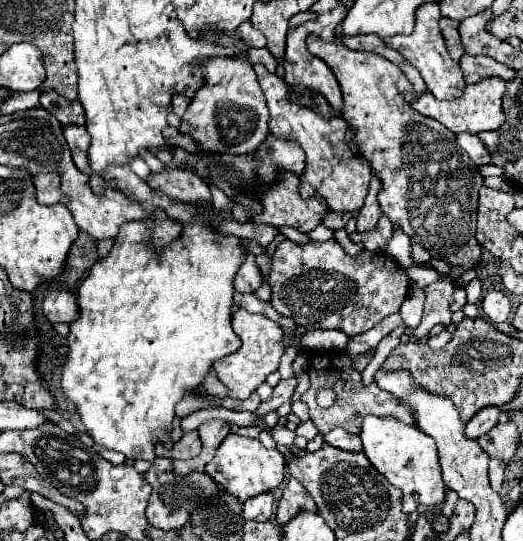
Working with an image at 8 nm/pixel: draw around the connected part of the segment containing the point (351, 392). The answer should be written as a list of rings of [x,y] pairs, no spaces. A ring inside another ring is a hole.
[[[299,326],[295,328],[295,334],[293,334],[293,330],[285,332],[285,334],[283,334],[283,346],[285,346],[285,348],[287,348],[287,346],[295,346],[295,348],[297,348],[297,354],[307,356],[307,362],[309,362],[307,374],[309,374],[309,378],[311,378],[311,388],[301,396],[301,400],[307,402],[307,406],[309,406],[309,416],[311,416],[311,420],[315,422],[315,426],[317,426],[317,430],[319,430],[321,434],[331,432],[335,426],[347,430],[349,434],[359,434],[359,432],[361,432],[361,422],[363,422],[363,418],[365,418],[367,414],[375,414],[375,416],[381,416],[381,418],[391,416],[391,418],[397,418],[397,420],[401,420],[401,422],[405,422],[405,424],[415,424],[415,412],[413,412],[411,406],[403,404],[403,402],[401,402],[399,398],[395,398],[393,394],[381,390],[375,382],[369,384],[369,386],[365,386],[365,384],[361,382],[361,372],[353,366],[353,362],[351,362],[343,352],[305,350],[305,348],[301,346],[301,336],[303,336],[303,334],[305,334],[305,328],[299,328]],[[319,388],[333,388],[335,394],[337,394],[337,400],[335,400],[335,404],[333,404],[329,410],[319,408],[319,404],[315,402],[315,392],[317,392]]]

